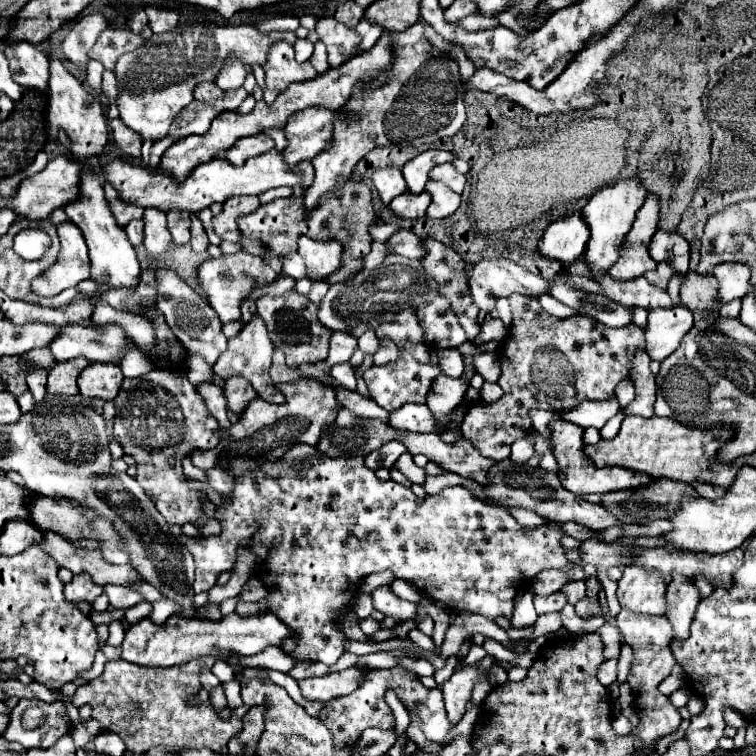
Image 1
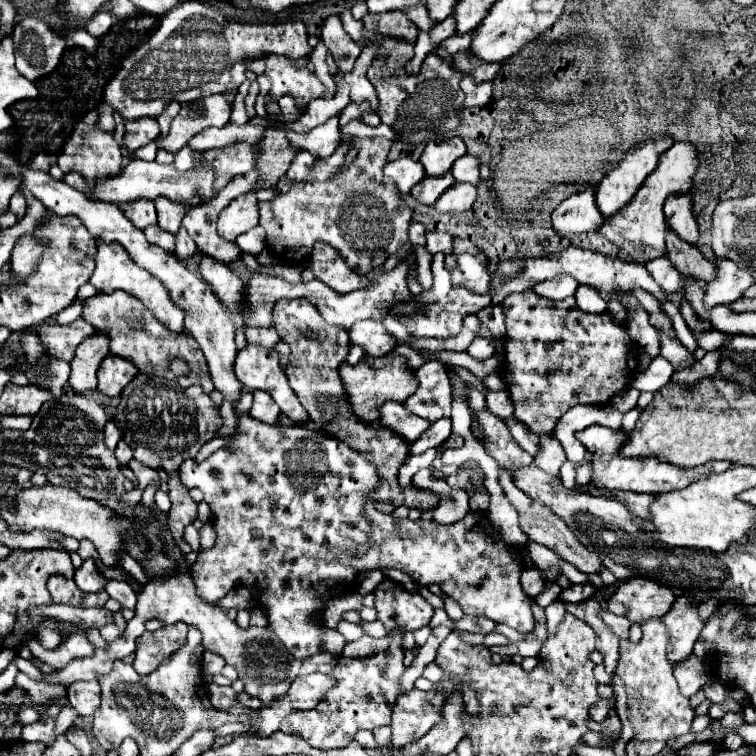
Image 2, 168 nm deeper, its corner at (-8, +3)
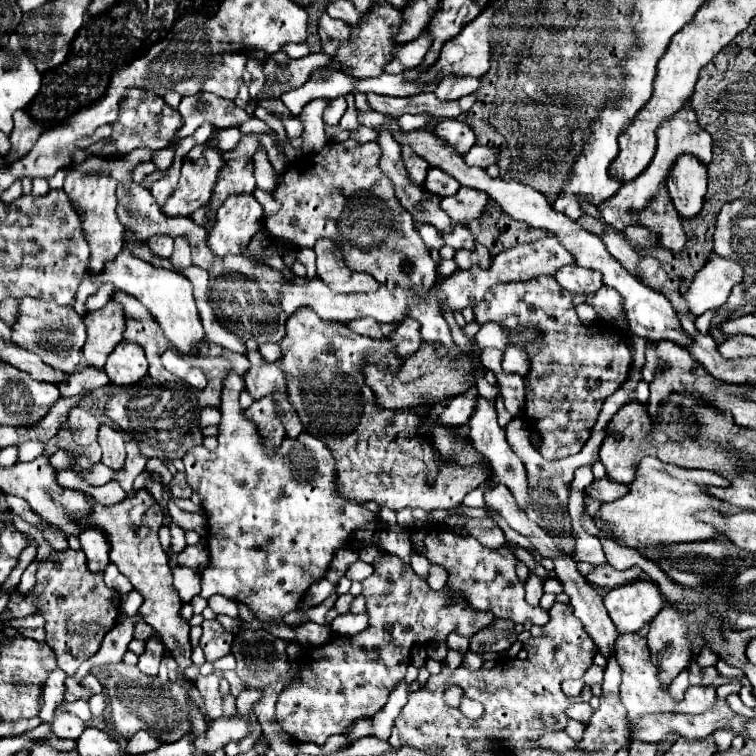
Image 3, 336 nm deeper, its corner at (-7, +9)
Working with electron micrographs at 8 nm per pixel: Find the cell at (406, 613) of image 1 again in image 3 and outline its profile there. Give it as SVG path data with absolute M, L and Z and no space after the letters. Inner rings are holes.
M384 554L384 558L374 564L374 574L366 578L362 586L362 594L366 596L366 612L370 616L368 628L356 636L336 636L320 648L310 648L300 666L300 680L278 696L276 720L282 724L284 732L292 736L294 742L314 742L322 746L334 734L350 732L356 720L372 718L384 708L390 690L406 674L410 652L416 644L446 640L452 630L458 630L464 636L472 636L494 620L490 612L474 612L472 608L468 608L468 604L460 596L454 596L454 592L450 592L448 588L444 588L442 592L430 590L424 578L416 576L410 566L406 566L392 554Z

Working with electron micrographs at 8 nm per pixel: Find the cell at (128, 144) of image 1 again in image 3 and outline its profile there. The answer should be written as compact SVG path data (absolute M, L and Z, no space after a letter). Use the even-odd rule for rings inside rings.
M130 88L124 94L124 100L120 104L120 116L114 122L114 130L112 130L112 138L116 144L118 154L128 154L134 148L152 148L152 150L160 150L166 148L176 132L176 128L182 126L182 118L176 110L172 110L160 96L138 90L138 88Z

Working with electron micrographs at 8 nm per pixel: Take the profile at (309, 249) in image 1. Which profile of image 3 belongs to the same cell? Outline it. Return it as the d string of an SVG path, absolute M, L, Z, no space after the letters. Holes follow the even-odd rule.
M318 240L314 246L318 278L334 292L374 292L380 284L370 278L370 274L352 272L346 268L340 250L332 244L332 240Z

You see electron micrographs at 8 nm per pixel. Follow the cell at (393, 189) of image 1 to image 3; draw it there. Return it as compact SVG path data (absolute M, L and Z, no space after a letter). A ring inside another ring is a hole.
M408 146L402 148L402 164L406 170L406 176L410 178L412 184L422 184L428 172L428 162L424 158L420 158L416 152L412 152Z

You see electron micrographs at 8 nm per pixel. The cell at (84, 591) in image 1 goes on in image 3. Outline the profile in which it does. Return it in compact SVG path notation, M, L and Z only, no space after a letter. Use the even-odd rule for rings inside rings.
M88 528L80 534L80 544L82 544L82 552L86 554L86 562L90 572L104 572L104 568L108 566L108 550L110 544L104 538L104 534L100 530Z

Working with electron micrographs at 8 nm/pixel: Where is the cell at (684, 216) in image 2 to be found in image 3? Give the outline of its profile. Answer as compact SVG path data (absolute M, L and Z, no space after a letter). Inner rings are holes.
M680 156L668 174L666 188L682 218L698 216L706 194L706 166L694 156Z

